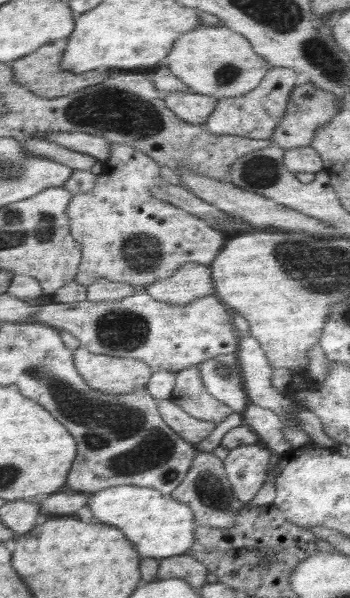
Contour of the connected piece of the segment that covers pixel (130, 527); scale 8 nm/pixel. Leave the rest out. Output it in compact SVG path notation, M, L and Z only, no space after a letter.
M121 485L119 487L110 487L109 489L92 492L91 500L87 507L92 511L93 517L99 519L101 523L109 523L109 525L119 527L125 533L125 537L131 539L135 550L137 550L141 558L151 557L163 559L173 557L174 555L185 554L193 547L193 543L195 543L195 529L197 525L194 521L191 507L171 497L165 497L161 495L159 490L151 487Z

